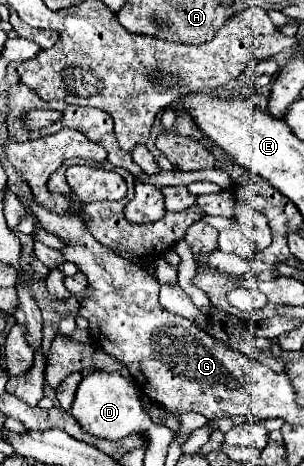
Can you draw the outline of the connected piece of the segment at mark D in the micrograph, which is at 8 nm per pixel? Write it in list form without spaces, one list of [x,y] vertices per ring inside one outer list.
[[[95,369],[81,379],[71,407],[71,415],[81,423],[85,431],[109,441],[123,439],[133,431],[145,433],[153,425],[151,417],[141,407],[139,389],[135,387],[135,383],[131,379],[125,379],[121,373],[107,373],[101,369]]]

